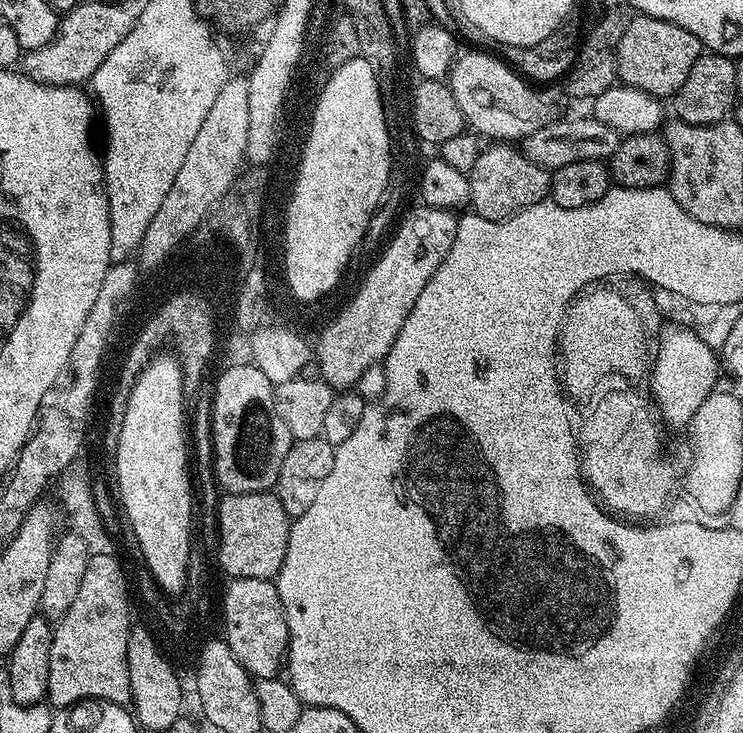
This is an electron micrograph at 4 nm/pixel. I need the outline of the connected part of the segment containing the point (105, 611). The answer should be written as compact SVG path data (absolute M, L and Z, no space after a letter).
M108 552L89 555L86 574L82 586L70 605L70 610L61 620L55 621L50 642L50 682L48 683L47 703L53 709L68 708L79 700L105 700L111 704L125 706L132 703L130 690L130 666L126 662L128 636L132 633L134 621L128 609L130 603L129 579L123 563L115 560Z

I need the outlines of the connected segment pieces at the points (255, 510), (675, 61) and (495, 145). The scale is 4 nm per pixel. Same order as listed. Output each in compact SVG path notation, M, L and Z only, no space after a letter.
M275 491L221 495L218 500L218 555L225 577L263 580L276 577L286 558L289 527L289 516Z
M636 14L616 47L616 74L621 84L644 90L651 96L672 98L686 81L690 68L701 53L700 37L690 34L690 30L682 30L682 26L669 20Z
M492 142L481 147L474 170L467 174L470 182L468 204L471 211L482 218L505 220L550 196L552 177L549 169L530 162L519 147L508 142Z

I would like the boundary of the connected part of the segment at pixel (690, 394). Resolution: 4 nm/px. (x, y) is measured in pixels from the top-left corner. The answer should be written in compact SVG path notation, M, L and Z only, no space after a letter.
M685 327L682 332L676 332L676 336L668 336L668 340L660 336L656 359L653 361L650 381L653 401L661 419L674 428L685 429L698 407L717 387L718 372L715 362L710 359L712 349L698 334L688 336L689 330Z

